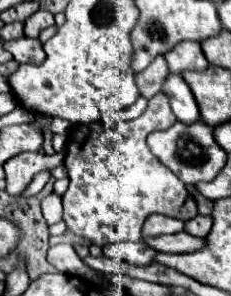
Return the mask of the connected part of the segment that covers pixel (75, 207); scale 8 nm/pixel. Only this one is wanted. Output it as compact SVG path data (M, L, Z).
M161 92L149 100L147 110L129 122L107 126L103 122L75 124L67 132L65 168L69 172L69 188L63 198L63 220L79 238L95 246L109 246L123 240L139 242L141 226L153 212L179 218L183 222L195 218L197 204L185 184L165 168L147 148L145 138L153 130L167 130L177 122L167 96Z

